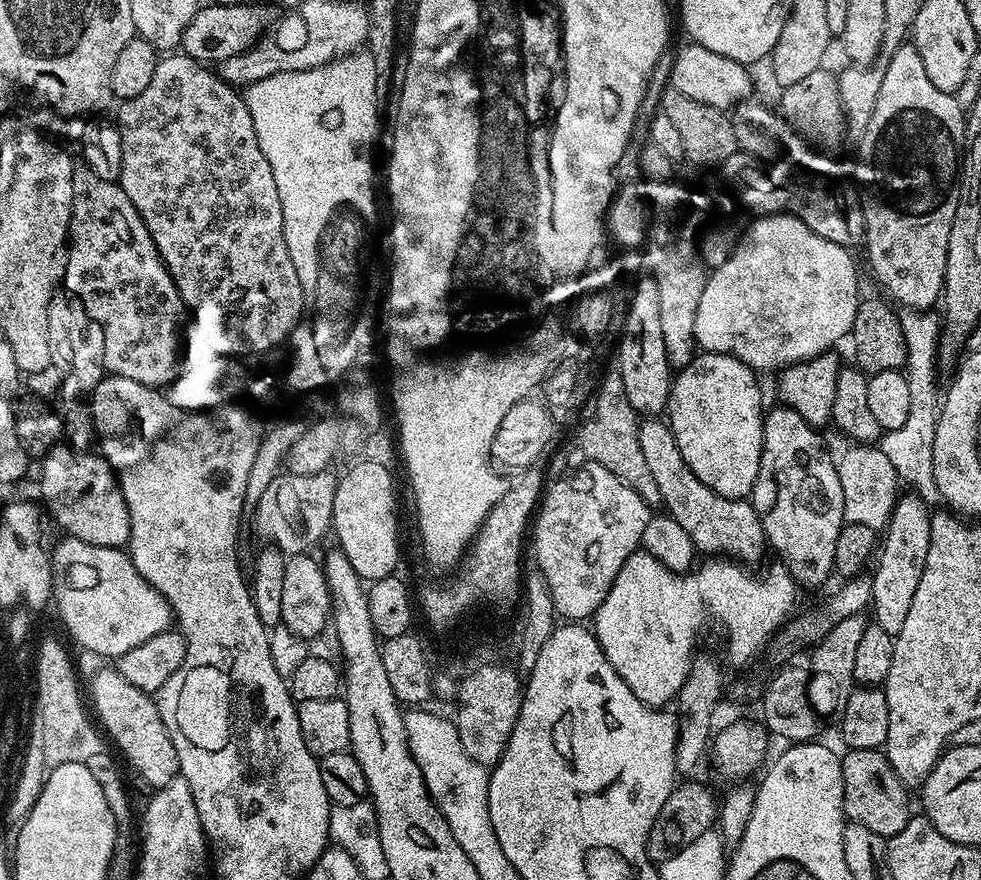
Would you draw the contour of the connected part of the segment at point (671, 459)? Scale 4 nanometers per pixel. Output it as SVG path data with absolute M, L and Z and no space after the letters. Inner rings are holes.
M645 419L638 430L638 442L642 442L642 454L650 465L654 482L658 482L663 511L672 516L686 534L690 534L697 553L708 558L731 558L745 566L756 566L752 564L763 558L766 541L764 527L751 499L726 498L710 490L706 482L698 482L694 470L686 466L678 450L678 442L663 419Z

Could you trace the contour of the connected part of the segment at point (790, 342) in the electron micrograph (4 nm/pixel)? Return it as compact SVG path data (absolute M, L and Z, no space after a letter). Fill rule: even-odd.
M761 215L753 219L754 222L741 235L736 249L722 262L722 266L711 269L710 275L705 279L702 298L698 302L698 314L694 318L694 334L696 343L703 351L717 352L718 354L730 354L738 358L745 366L757 374L763 372L779 373L781 370L790 367L792 364L803 364L806 360L812 360L822 353L835 349L840 339L847 337L854 326L854 314L858 310L862 299L860 293L860 280L856 277L856 264L852 261L853 254L847 247L838 245L837 242L827 241L810 230L805 222L797 217L789 215Z

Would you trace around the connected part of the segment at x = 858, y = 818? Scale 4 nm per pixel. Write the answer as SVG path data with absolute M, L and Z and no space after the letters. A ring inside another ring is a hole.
M875 748L847 749L845 753L841 755L845 819L866 826L885 840L898 834L910 821L912 810L907 794L909 791L890 766L887 755Z

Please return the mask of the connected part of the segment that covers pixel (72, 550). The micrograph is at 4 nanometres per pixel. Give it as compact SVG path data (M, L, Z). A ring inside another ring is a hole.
M70 535L63 537L60 545L51 549L52 554L52 595L54 608L60 611L60 620L66 631L72 635L76 644L81 644L88 652L96 656L112 656L119 658L126 650L134 650L134 646L142 646L142 642L150 642L158 634L169 631L173 627L172 607L168 604L142 574L134 566L132 557L127 551L119 548L103 548L90 546Z

